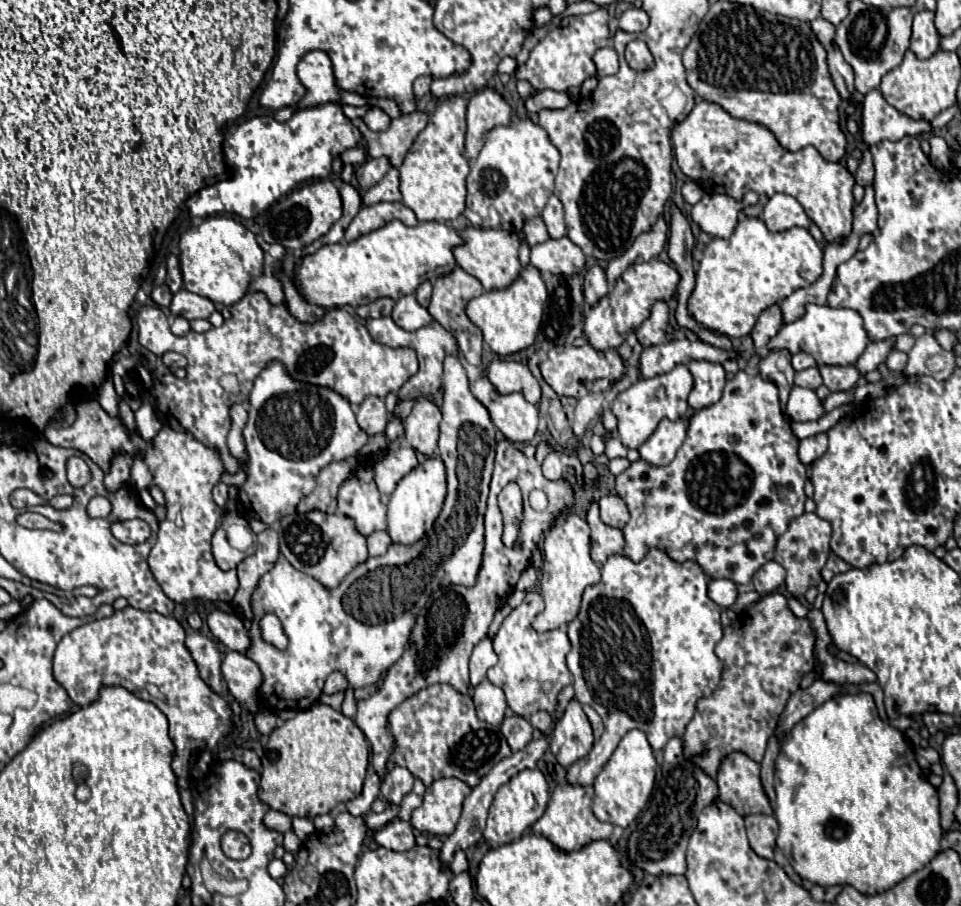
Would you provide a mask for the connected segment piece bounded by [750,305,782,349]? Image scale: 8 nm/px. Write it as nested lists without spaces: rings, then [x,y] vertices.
[[[772,305],[768,307],[760,317],[758,317],[758,323],[754,327],[754,331],[750,333],[752,335],[752,341],[754,341],[754,347],[756,349],[762,349],[768,345],[768,339],[772,339],[772,335],[776,335],[776,331],[782,327],[782,315],[780,315],[780,307],[778,305]]]

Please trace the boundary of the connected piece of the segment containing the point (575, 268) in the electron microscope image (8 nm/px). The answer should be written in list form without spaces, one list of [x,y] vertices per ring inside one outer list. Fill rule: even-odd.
[[[568,237],[562,239],[548,239],[546,243],[540,243],[532,247],[530,253],[532,265],[540,273],[554,273],[554,275],[576,275],[584,271],[586,257]]]

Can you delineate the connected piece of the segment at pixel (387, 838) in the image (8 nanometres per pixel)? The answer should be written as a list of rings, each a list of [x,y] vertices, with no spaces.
[[[394,819],[390,821],[386,827],[382,827],[380,831],[374,833],[374,841],[380,847],[392,849],[392,851],[410,851],[416,843],[414,843],[414,829],[410,823]]]

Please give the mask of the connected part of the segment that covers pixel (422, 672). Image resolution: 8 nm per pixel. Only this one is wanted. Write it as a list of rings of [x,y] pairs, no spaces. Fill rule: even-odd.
[[[500,441],[496,447],[496,459],[494,459],[494,473],[490,481],[490,495],[488,495],[488,507],[484,513],[484,563],[480,565],[480,575],[476,579],[474,587],[442,587],[440,595],[432,599],[432,603],[418,615],[416,627],[412,627],[412,647],[404,651],[402,659],[398,659],[382,677],[382,683],[376,691],[376,695],[370,695],[368,699],[358,701],[358,713],[354,717],[356,725],[366,735],[370,747],[372,747],[372,767],[384,779],[388,773],[386,765],[392,755],[394,739],[388,731],[388,715],[408,697],[412,697],[416,691],[422,691],[434,683],[448,683],[460,693],[470,693],[468,683],[468,659],[472,653],[472,647],[486,637],[488,627],[494,619],[496,609],[506,601],[510,591],[514,591],[514,585],[520,577],[520,573],[530,565],[532,549],[542,541],[542,535],[554,525],[554,521],[562,515],[562,511],[570,511],[574,507],[574,489],[568,479],[548,481],[542,475],[542,461],[544,457],[554,451],[550,443],[538,443],[536,455],[532,459],[524,457],[520,449],[516,449],[510,441]],[[508,481],[514,481],[522,489],[524,499],[524,511],[520,521],[520,547],[504,547],[502,534],[504,519],[498,509],[498,493],[502,491]],[[532,489],[542,489],[548,495],[548,507],[546,511],[532,511],[528,503],[528,493]]]

